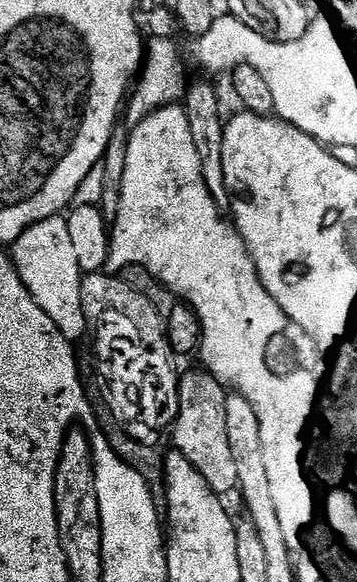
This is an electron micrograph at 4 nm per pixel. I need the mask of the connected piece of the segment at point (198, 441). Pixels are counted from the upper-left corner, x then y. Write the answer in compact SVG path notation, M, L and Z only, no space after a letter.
M200 373L185 374L173 383L173 401L171 403L171 426L173 422L173 450L177 453L180 467L188 471L195 480L199 480L199 486L210 499L217 500L220 494L228 495L235 486L233 461L231 460L231 448L227 440L225 425L221 419L220 404L217 402L217 390L210 379Z

